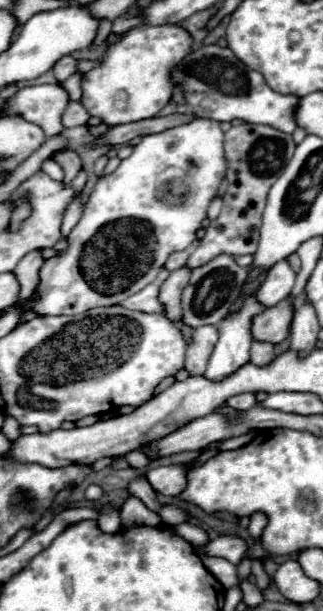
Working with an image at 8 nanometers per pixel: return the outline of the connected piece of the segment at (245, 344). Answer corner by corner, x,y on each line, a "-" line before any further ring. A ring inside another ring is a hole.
245,297
245,305
231,317
225,317
219,323
219,343
213,349
209,359
205,379
225,379
225,375
233,375
239,367
249,363
251,349
251,317
261,313
263,307
255,297

